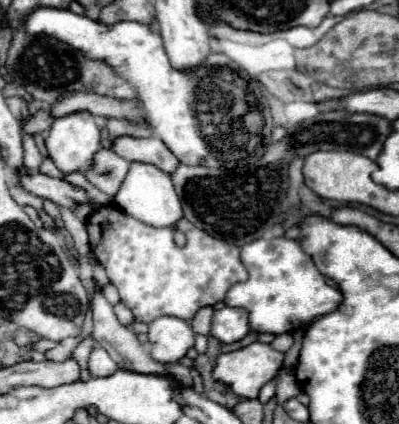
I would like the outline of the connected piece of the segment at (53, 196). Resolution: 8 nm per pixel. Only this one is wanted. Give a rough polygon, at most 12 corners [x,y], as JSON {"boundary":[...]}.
{"boundary":[[42,172],[16,180],[30,194],[74,210],[86,192]]}

